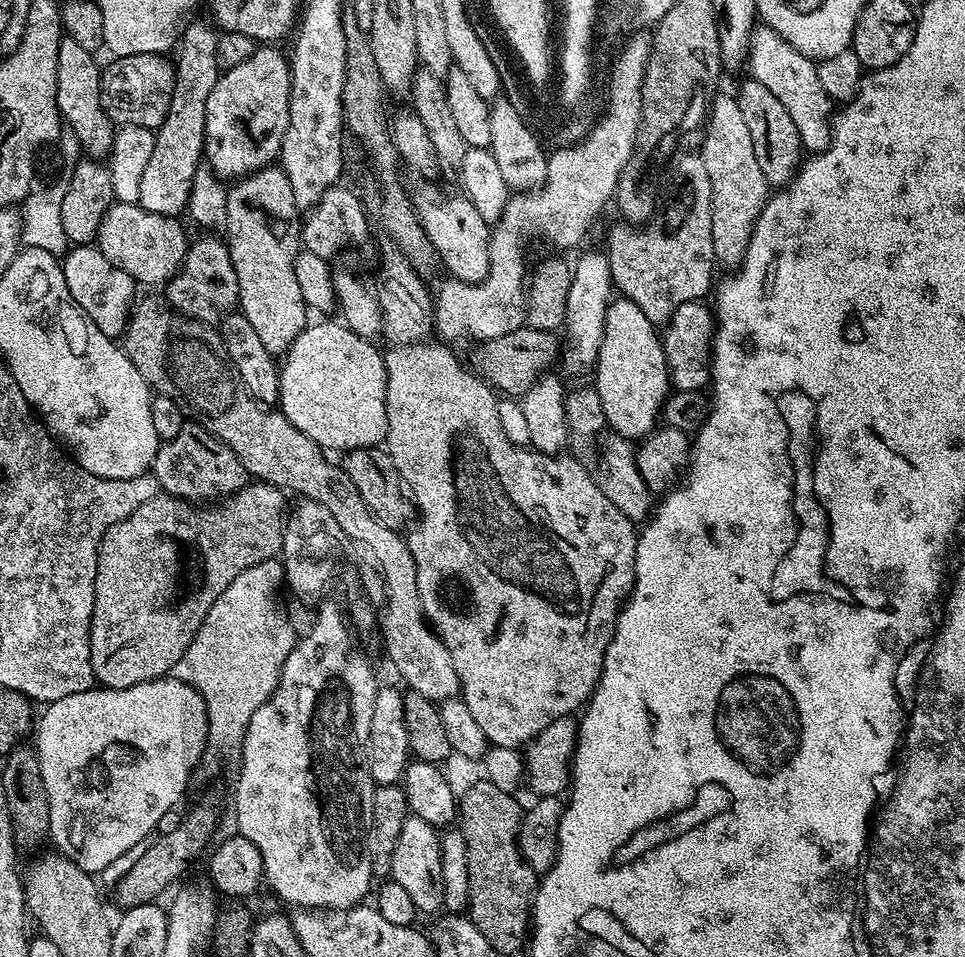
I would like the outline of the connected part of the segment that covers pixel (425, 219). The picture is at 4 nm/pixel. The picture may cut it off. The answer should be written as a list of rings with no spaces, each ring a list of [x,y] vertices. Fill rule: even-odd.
[[[424,182],[417,192],[411,193],[412,205],[416,208],[416,213],[420,219],[420,225],[423,228],[423,235],[428,237],[433,247],[436,248],[436,255],[439,263],[444,263],[448,267],[447,272],[451,279],[460,280],[463,284],[478,284],[483,282],[490,270],[490,224],[482,218],[482,214],[478,214],[478,210],[474,210],[474,206],[468,200],[467,196],[457,194],[451,196],[450,193],[443,193],[435,188],[432,182]]]

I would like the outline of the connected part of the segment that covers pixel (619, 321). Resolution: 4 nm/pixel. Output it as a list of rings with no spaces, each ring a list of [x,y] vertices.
[[[616,298],[605,310],[605,336],[598,351],[595,376],[594,387],[602,402],[604,423],[615,435],[639,442],[657,427],[661,419],[661,408],[670,395],[670,369],[657,325],[652,324],[650,318],[646,318],[646,314],[642,314],[642,310],[634,306],[634,302]]]

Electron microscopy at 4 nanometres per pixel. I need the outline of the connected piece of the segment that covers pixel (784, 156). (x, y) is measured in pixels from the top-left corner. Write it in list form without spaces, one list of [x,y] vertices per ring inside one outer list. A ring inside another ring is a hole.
[[[751,78],[745,79],[740,92],[735,93],[738,110],[742,110],[742,119],[750,129],[750,138],[754,142],[754,155],[758,158],[758,166],[762,174],[766,174],[766,182],[773,189],[783,190],[792,183],[802,163],[802,149],[798,138],[798,126],[794,126],[786,106],[762,86],[762,82]]]

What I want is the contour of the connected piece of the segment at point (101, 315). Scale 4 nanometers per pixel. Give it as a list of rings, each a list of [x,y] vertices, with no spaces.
[[[81,244],[69,247],[68,257],[63,257],[62,267],[66,286],[70,290],[70,298],[81,312],[87,316],[102,334],[116,338],[123,333],[128,324],[128,313],[138,296],[138,285],[126,270],[116,268],[106,254],[92,244]]]

